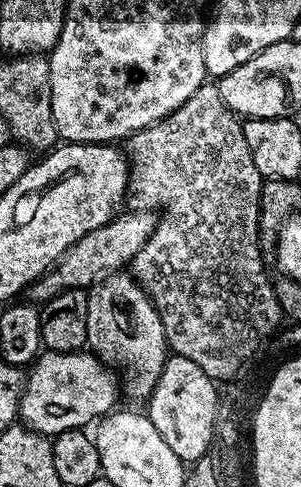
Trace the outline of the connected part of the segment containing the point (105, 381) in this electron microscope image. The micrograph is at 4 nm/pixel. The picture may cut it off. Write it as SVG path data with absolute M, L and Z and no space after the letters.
M44 351L26 373L19 420L48 438L60 436L65 430L86 429L90 420L95 422L108 415L116 407L115 399L120 399L120 385L111 375L112 369L90 351Z

